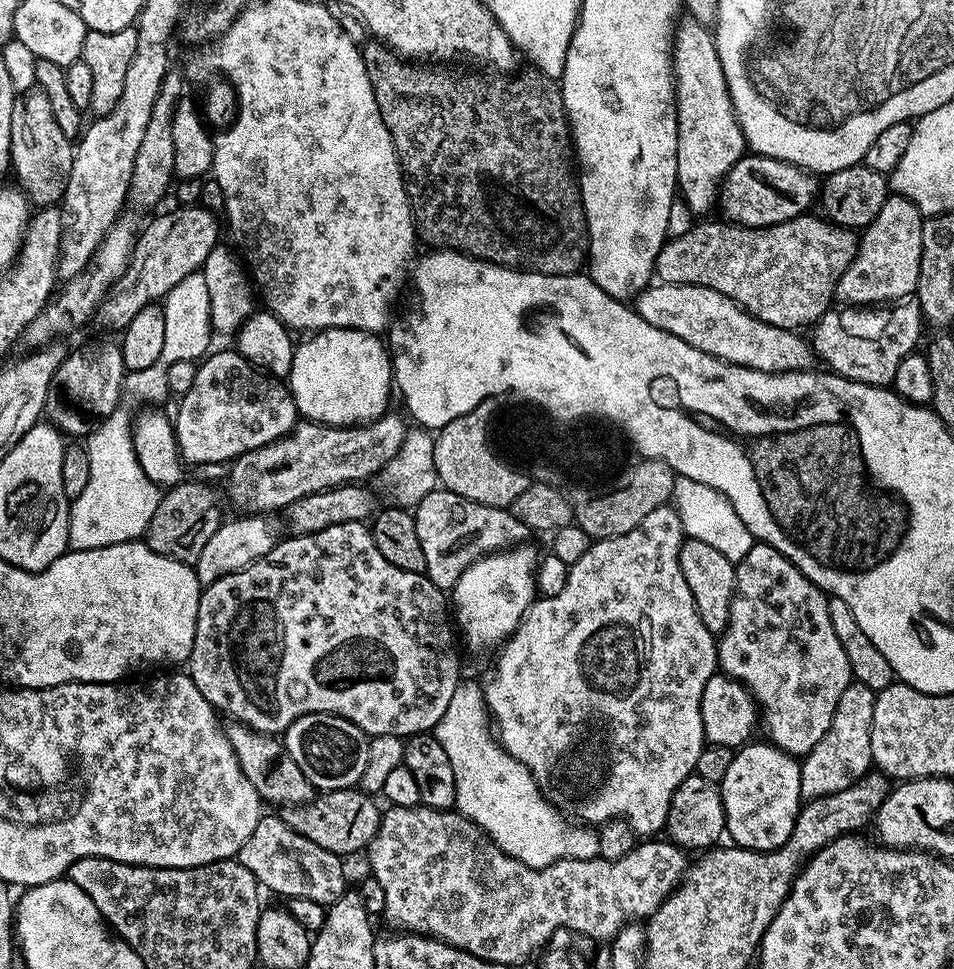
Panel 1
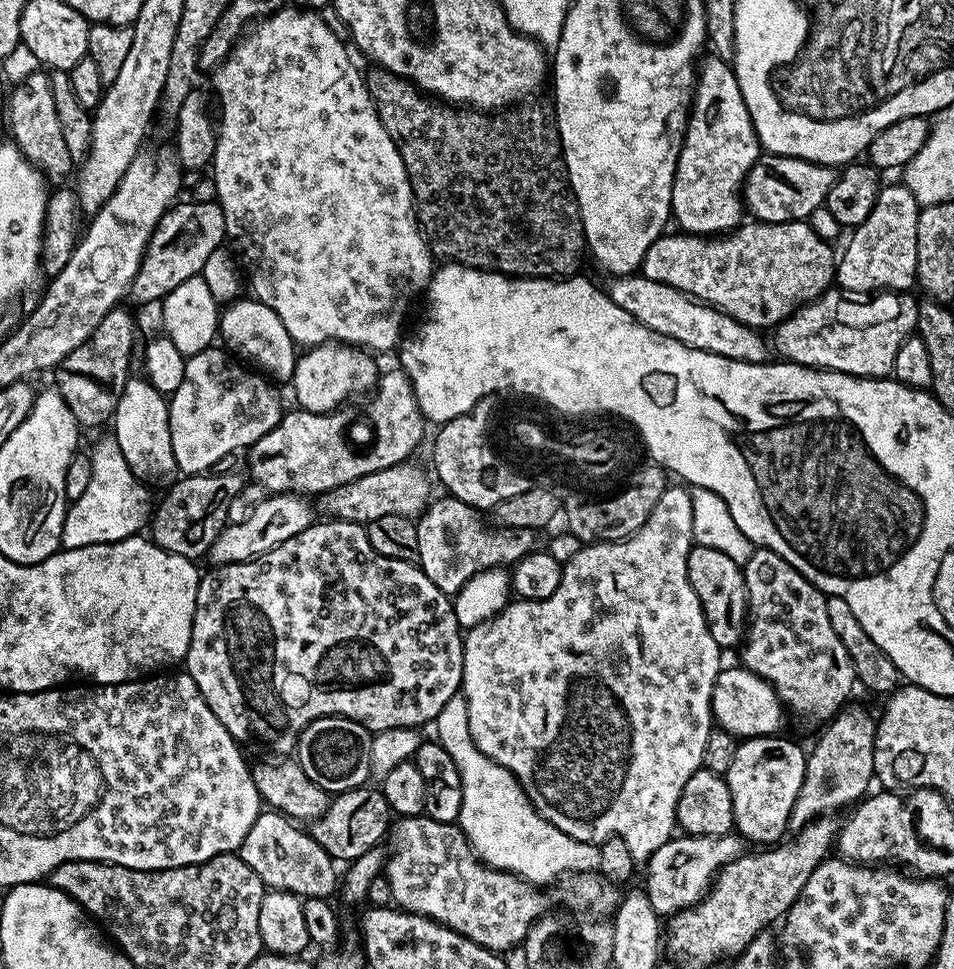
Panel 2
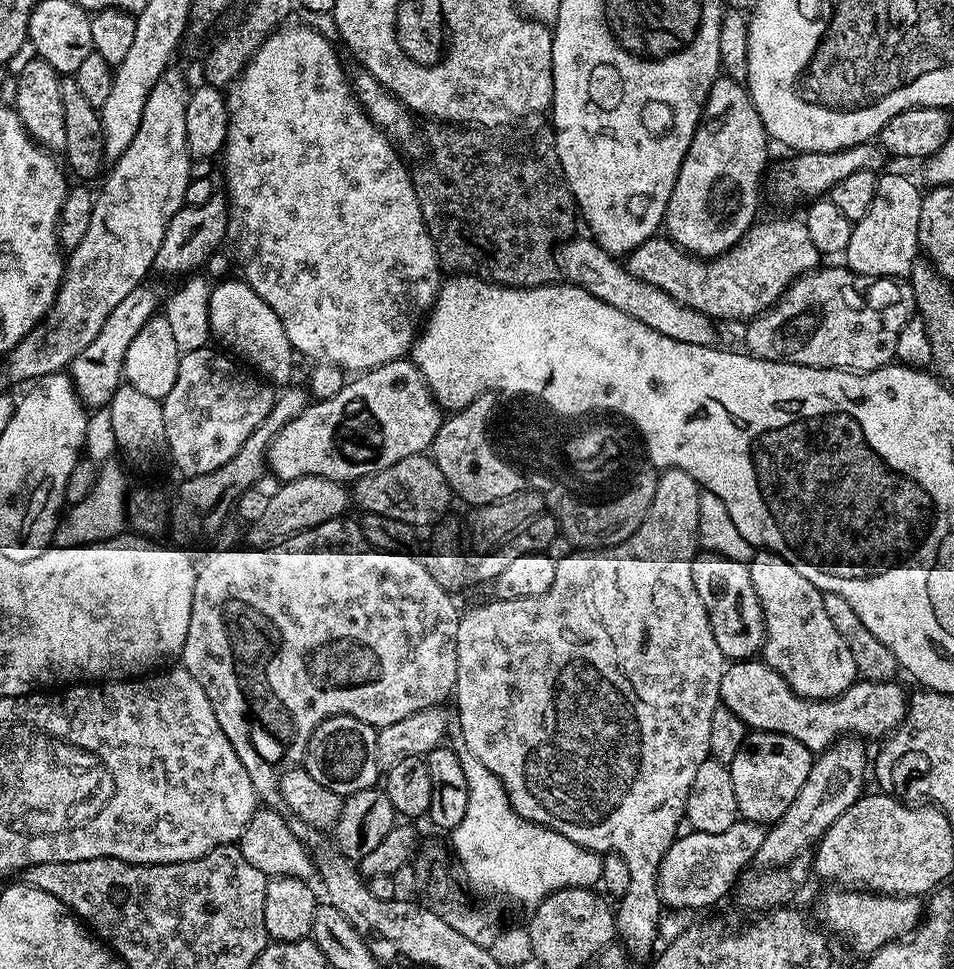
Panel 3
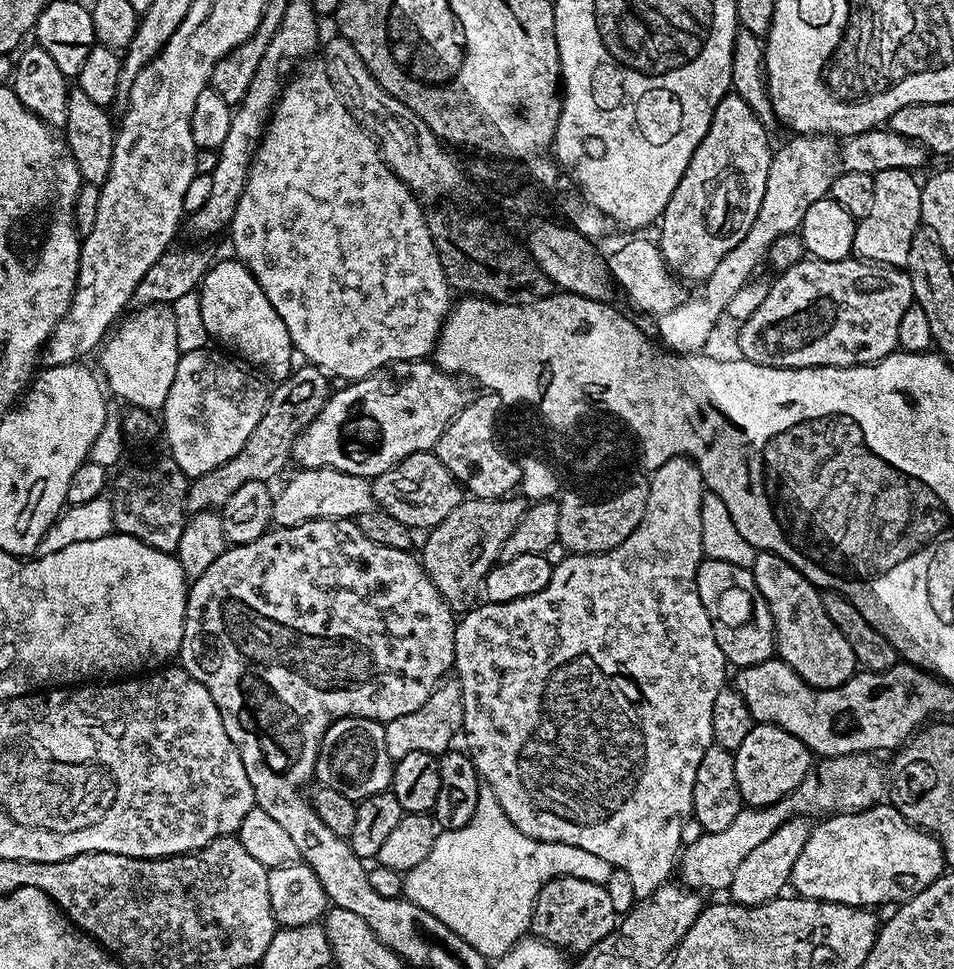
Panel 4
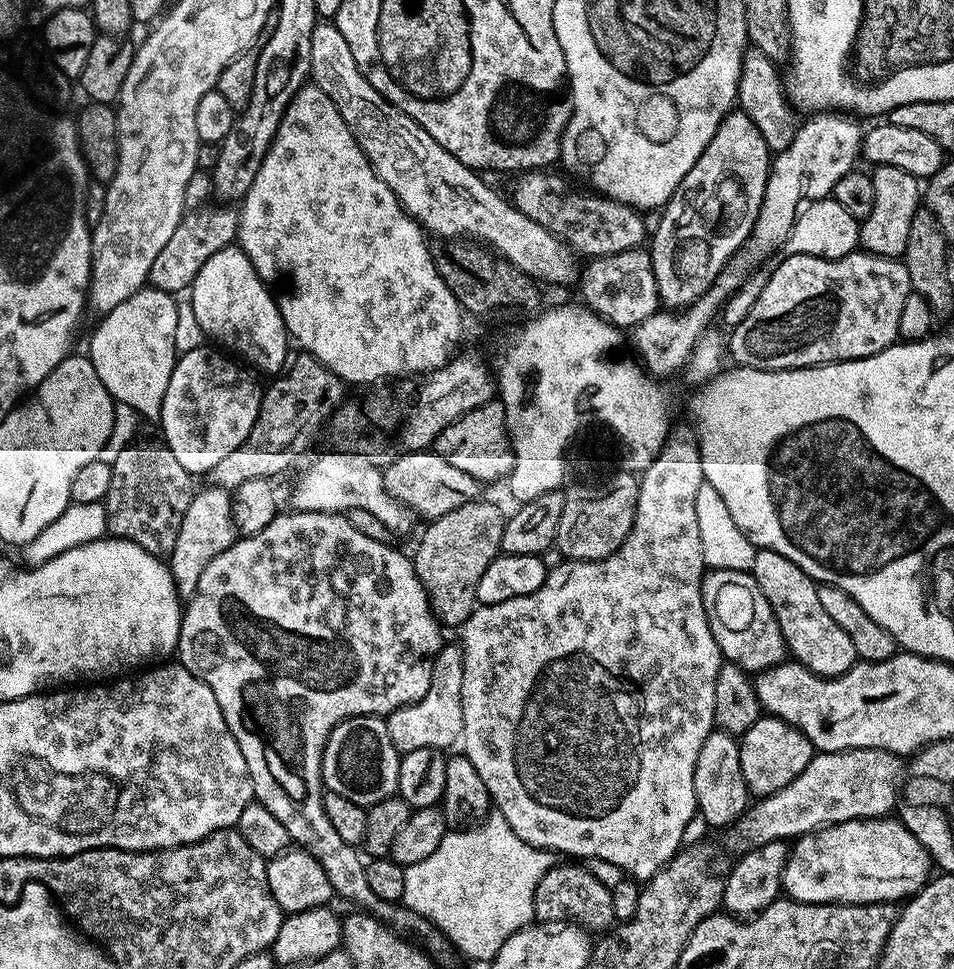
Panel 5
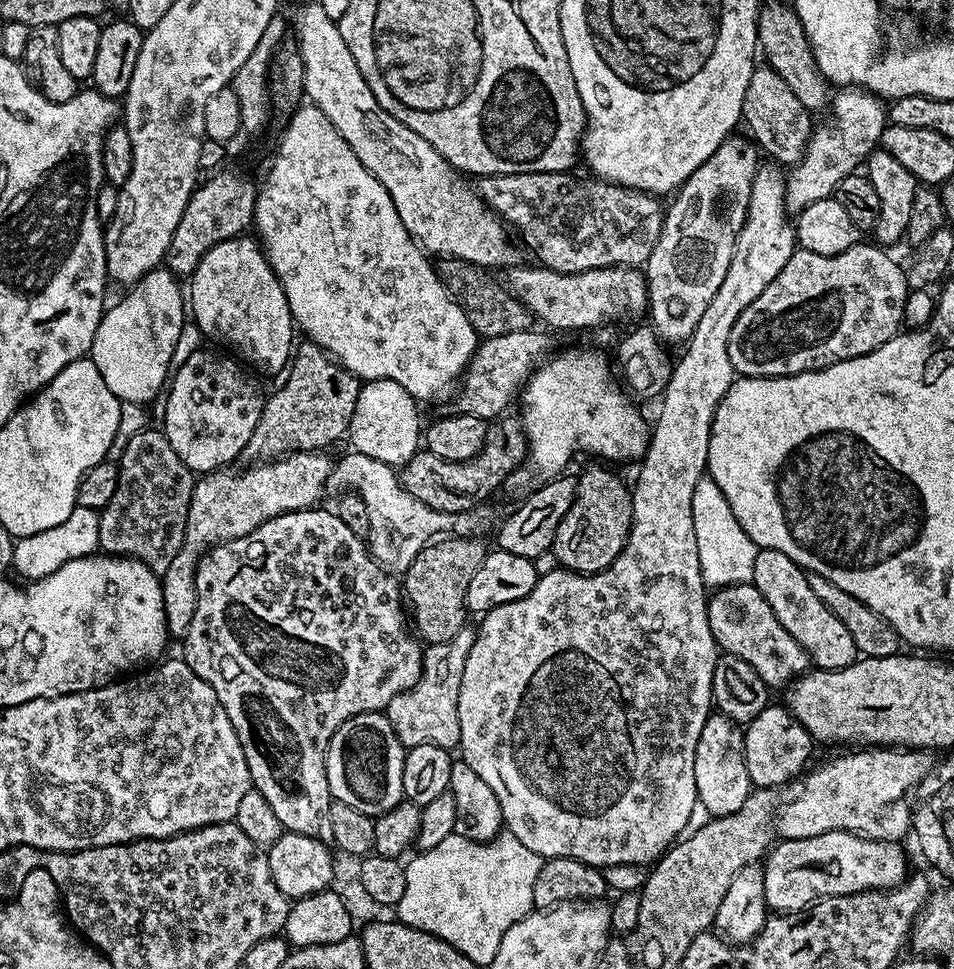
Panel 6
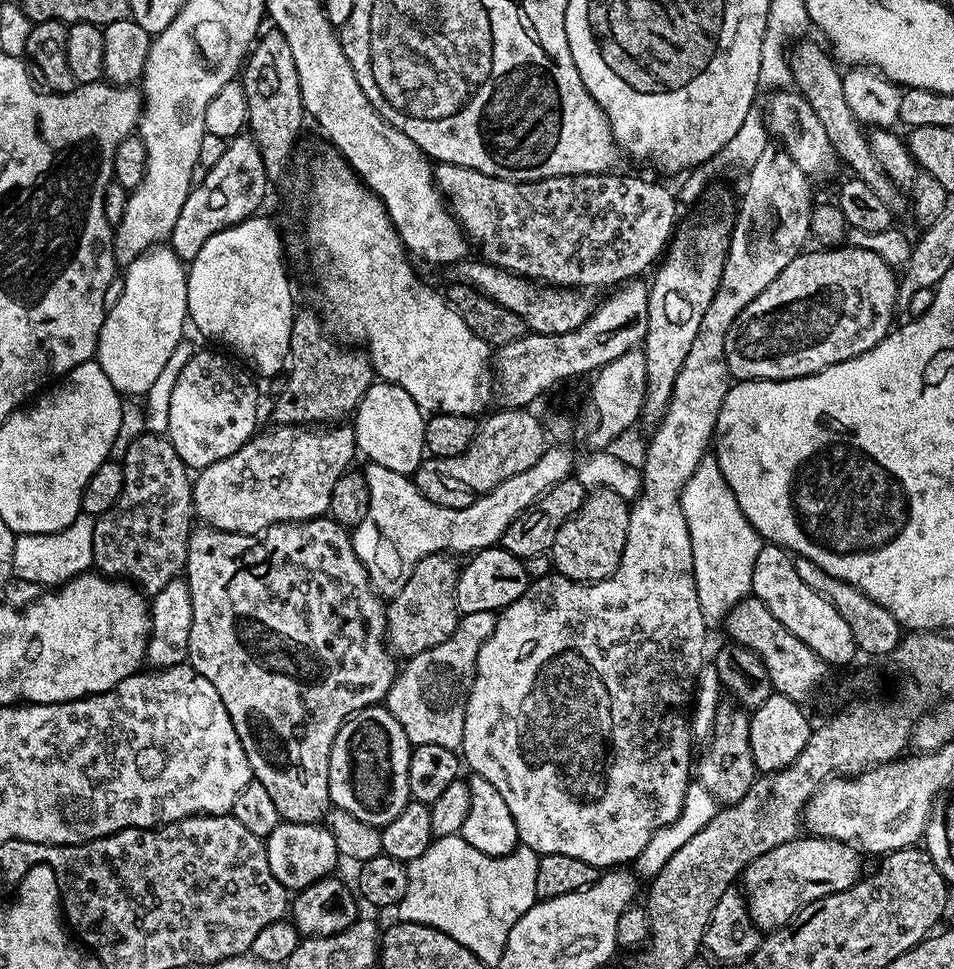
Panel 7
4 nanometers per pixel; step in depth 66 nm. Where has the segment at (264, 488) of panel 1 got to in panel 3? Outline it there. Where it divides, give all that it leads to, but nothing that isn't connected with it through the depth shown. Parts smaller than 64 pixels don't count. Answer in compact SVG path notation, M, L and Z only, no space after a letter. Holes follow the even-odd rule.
M401 358L391 360L385 364L380 364L377 368L369 368L367 372L357 375L355 378L349 379L340 387L338 394L333 396L325 396L317 399L315 402L309 403L308 407L302 410L302 414L298 414L298 418L294 418L286 426L282 426L282 430L272 439L272 443L268 446L268 455L266 457L267 467L270 472L277 476L277 481L287 482L289 480L297 480L303 476L321 476L327 480L338 480L341 482L355 482L361 480L364 476L374 474L378 470L386 470L386 466L394 466L394 462L398 462L402 458L410 458L427 453L432 447L434 438L438 434L442 423L442 409L437 404L436 399L432 397L432 391L428 389L428 384L422 378L422 374L418 371L411 359Z

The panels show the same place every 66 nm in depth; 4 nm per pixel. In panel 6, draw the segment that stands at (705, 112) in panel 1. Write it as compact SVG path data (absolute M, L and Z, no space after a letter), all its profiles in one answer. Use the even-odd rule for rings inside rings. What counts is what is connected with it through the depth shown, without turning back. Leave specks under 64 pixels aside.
M733 134L724 140L714 154L690 178L680 185L671 197L672 205L667 205L662 222L662 230L654 250L646 265L648 281L647 315L652 315L650 327L665 345L683 345L692 336L694 326L698 326L698 318L706 311L706 306L714 294L718 294L718 286L722 286L722 278L726 278L726 270L730 270L730 258L734 254L734 246L742 226L746 222L746 214L750 206L750 190L754 186L756 169L762 163L761 153L755 143L743 135Z

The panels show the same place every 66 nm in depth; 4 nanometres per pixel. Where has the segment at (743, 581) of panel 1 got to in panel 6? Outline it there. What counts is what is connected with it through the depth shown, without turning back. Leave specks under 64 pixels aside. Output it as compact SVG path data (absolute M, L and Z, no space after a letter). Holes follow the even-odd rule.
M762 548L757 551L754 558L754 574L751 583L755 584L762 598L770 602L770 610L774 610L774 618L778 618L782 626L786 626L790 638L794 638L794 642L798 642L798 646L806 650L809 661L816 668L850 666L858 659L854 638L850 638L846 626L842 626L842 622L838 622L838 618L834 618L834 614L830 614L826 606L822 606L818 594L810 590L808 577L809 573L790 558L786 558L786 554L778 550Z

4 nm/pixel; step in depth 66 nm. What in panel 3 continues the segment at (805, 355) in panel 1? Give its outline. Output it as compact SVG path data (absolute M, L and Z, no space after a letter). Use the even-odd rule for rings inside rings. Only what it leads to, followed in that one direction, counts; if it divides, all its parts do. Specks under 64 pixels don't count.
M573 238L561 243L558 248L558 268L566 275L567 283L594 294L594 298L602 298L614 310L622 310L622 314L630 314L638 322L687 344L711 345L716 336L717 325L703 312L695 312L685 304L680 304L670 294L658 290L658 286L650 286L628 272L623 263L620 264L615 255L608 253L600 244L591 238L579 240Z

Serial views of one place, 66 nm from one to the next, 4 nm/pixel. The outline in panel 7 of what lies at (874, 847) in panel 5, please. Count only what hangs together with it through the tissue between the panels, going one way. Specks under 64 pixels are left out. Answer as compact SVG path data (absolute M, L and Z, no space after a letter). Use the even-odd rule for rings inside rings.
M804 834L782 846L774 846L774 850L762 854L762 858L754 858L754 862L747 864L742 873L742 891L748 901L752 923L765 933L770 933L783 924L789 924L810 902L854 886L862 875L860 859L861 853L852 845L841 840L828 840L825 836Z

